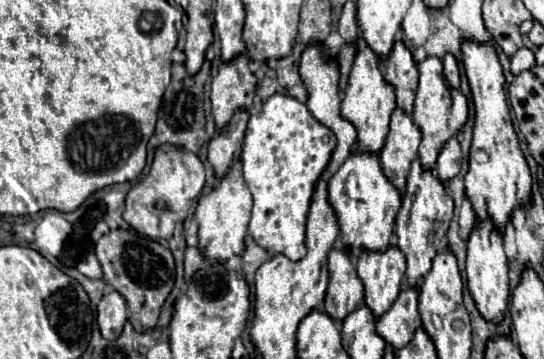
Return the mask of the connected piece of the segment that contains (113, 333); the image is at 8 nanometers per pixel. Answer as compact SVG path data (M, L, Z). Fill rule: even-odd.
M112 291L102 297L98 303L98 327L106 341L120 337L126 323L126 301L118 291Z

